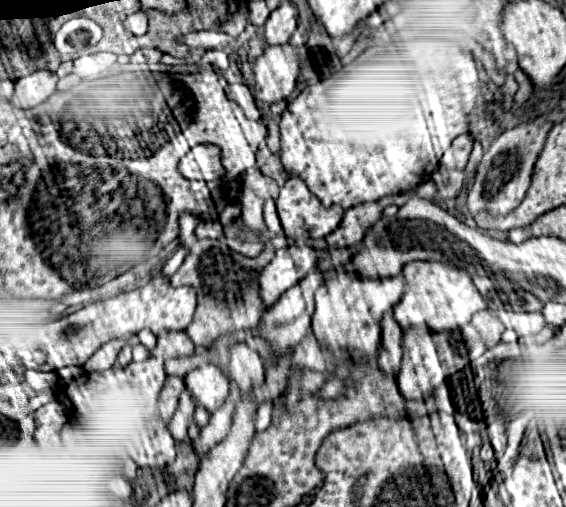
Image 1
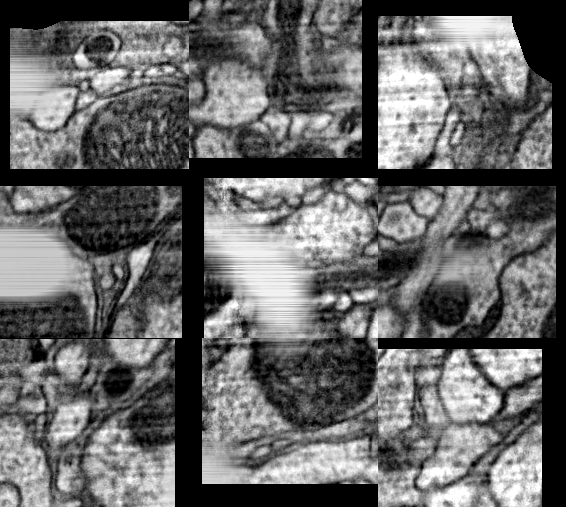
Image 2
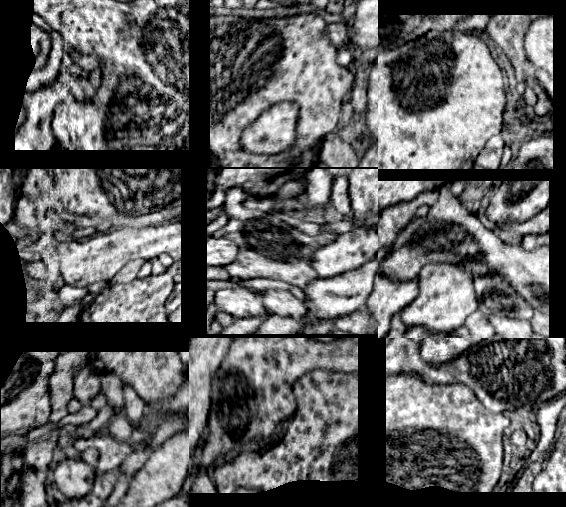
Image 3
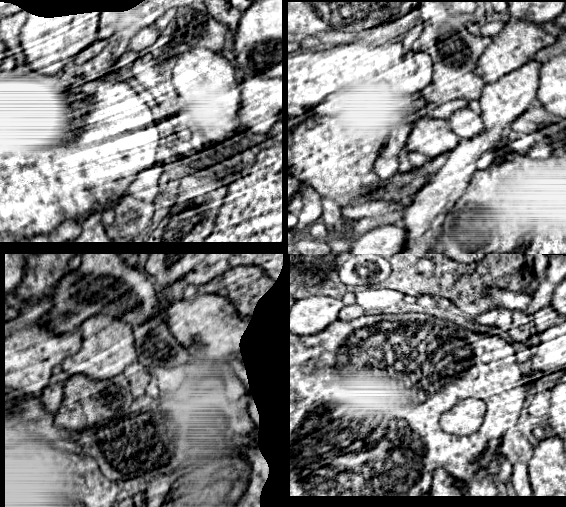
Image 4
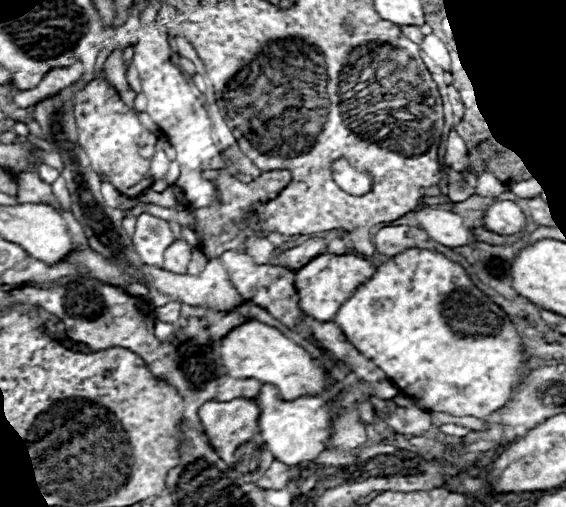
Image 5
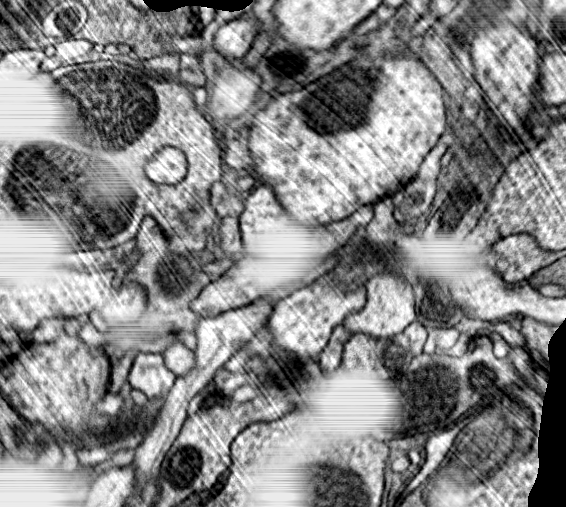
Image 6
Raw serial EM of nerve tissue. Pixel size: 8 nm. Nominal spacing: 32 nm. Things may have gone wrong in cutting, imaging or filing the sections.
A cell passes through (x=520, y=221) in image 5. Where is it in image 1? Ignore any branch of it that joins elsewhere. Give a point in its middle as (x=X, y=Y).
(x=280, y=27)

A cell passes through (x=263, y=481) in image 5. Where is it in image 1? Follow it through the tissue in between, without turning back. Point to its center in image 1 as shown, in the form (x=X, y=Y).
(x=490, y=329)

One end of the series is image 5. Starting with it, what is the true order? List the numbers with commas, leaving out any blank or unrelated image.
5, 2, 6, 4, 3, 1

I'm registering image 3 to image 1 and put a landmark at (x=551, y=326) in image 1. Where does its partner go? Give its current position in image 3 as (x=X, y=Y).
(x=540, y=337)

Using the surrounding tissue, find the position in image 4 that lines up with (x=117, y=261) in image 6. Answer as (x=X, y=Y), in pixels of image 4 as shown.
(x=403, y=34)

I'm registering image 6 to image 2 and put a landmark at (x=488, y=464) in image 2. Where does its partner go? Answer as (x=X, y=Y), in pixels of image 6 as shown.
(x=277, y=300)

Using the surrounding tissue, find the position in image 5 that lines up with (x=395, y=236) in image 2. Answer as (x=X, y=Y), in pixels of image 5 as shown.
(x=138, y=235)

